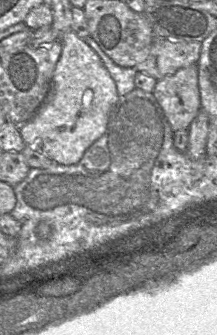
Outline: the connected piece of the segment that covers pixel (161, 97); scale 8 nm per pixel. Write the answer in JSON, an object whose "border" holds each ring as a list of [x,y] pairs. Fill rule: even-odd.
{"border":[[[197,64],[157,80],[152,93],[173,132],[188,129],[201,109]]]}

